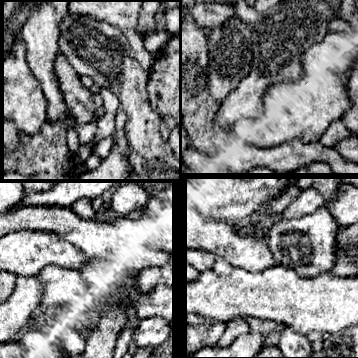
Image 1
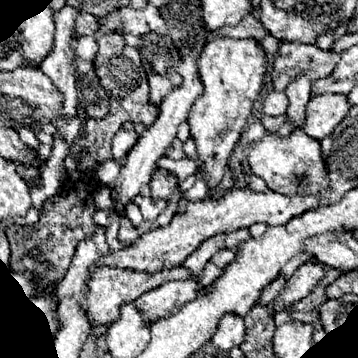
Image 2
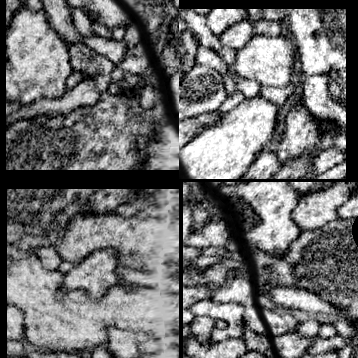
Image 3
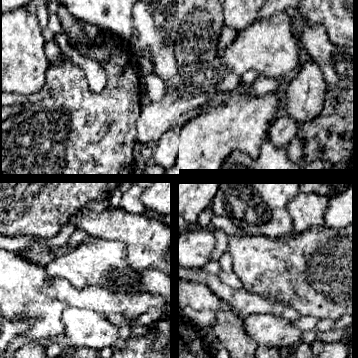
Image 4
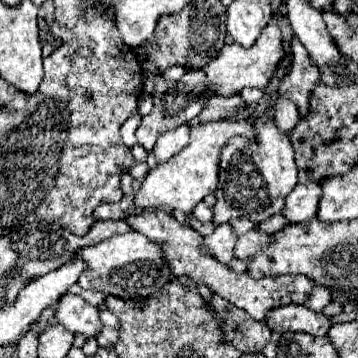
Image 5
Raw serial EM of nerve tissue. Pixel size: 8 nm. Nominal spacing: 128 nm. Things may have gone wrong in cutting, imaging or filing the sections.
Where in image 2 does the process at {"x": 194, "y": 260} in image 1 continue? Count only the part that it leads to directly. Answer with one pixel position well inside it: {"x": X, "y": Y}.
{"x": 235, "y": 240}

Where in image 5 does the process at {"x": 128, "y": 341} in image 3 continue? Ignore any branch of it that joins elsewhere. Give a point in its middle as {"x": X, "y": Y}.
{"x": 75, "y": 315}

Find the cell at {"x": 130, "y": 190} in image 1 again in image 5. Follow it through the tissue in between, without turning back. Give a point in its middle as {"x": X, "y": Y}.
{"x": 170, "y": 144}

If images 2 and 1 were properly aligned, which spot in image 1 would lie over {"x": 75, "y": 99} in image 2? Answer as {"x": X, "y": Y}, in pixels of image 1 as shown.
{"x": 137, "y": 62}

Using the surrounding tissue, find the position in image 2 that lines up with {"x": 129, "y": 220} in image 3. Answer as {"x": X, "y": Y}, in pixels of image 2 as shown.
{"x": 139, "y": 244}

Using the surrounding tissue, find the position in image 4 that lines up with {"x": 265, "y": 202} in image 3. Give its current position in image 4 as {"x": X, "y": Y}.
{"x": 273, "y": 203}

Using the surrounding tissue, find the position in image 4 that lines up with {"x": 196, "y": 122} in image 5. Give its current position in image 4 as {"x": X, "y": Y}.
{"x": 191, "y": 111}

